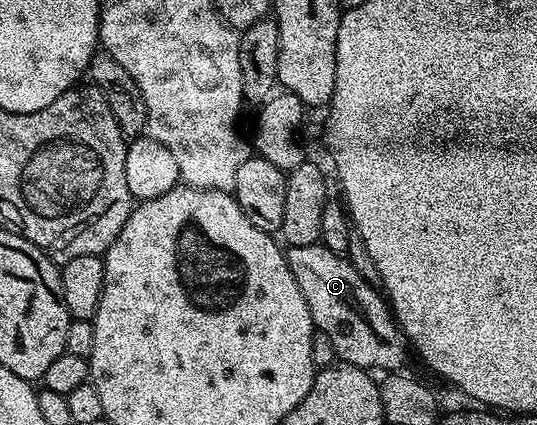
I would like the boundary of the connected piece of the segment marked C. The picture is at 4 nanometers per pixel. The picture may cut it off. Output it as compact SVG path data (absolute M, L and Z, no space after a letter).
M323 245L290 246L285 250L285 259L291 268L291 276L295 276L295 284L299 284L299 292L303 292L303 300L307 300L307 308L311 312L311 320L317 330L327 332L331 344L335 344L338 359L344 365L358 366L360 370L370 372L397 372L402 369L405 357L411 354L407 339L393 317L388 301L377 286L367 284L363 276L349 263L348 257L331 252L331 248Z

